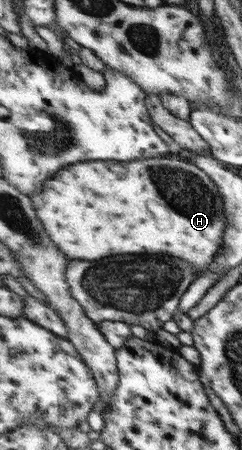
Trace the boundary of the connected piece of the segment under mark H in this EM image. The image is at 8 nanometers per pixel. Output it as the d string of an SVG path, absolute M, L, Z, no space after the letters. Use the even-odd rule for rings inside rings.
M173 155L126 162L80 162L60 170L44 182L42 192L30 196L38 218L52 242L70 260L98 260L114 254L168 252L192 262L198 272L206 273L224 243L224 198L207 172Z

